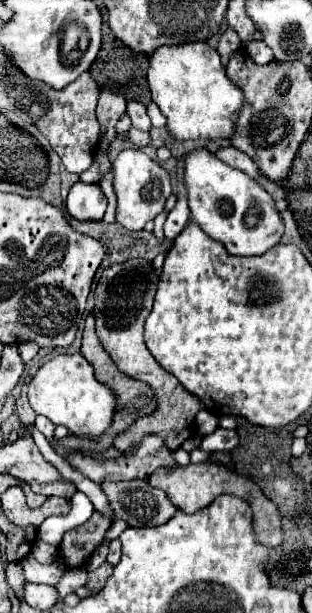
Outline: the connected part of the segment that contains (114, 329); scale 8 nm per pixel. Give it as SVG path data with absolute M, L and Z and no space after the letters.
M126 260L124 264L112 264L108 270L104 270L102 278L98 280L96 292L94 292L94 300L96 300L96 306L94 306L96 334L98 334L104 350L110 354L110 358L114 360L114 364L118 366L120 372L124 372L128 378L146 382L154 390L154 398L156 398L156 412L138 418L136 422L132 422L130 428L122 430L120 436L114 438L114 448L120 450L120 452L132 448L146 434L158 434L158 436L162 436L166 440L168 448L178 450L182 446L182 442L188 436L192 436L192 432L194 432L194 418L204 408L204 404L200 404L200 400L196 400L186 388L182 388L182 384L170 372L166 374L164 368L160 368L160 364L156 364L152 360L152 354L148 352L148 348L144 344L144 338L142 338L144 320L148 318L148 314L152 310L152 302L154 302L154 294L156 294L156 288L158 288L158 280L160 280L160 276L158 276L158 272L154 270L154 266L150 262L146 262L146 260Z

